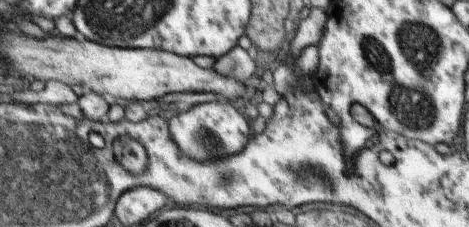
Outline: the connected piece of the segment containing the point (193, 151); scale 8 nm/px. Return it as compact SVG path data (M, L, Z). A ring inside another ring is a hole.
M209 101L193 104L187 111L173 115L168 122L168 130L175 144L189 159L196 162L217 161L224 157L234 157L240 154L249 143L251 128L247 120L239 114L239 110L227 101Z

